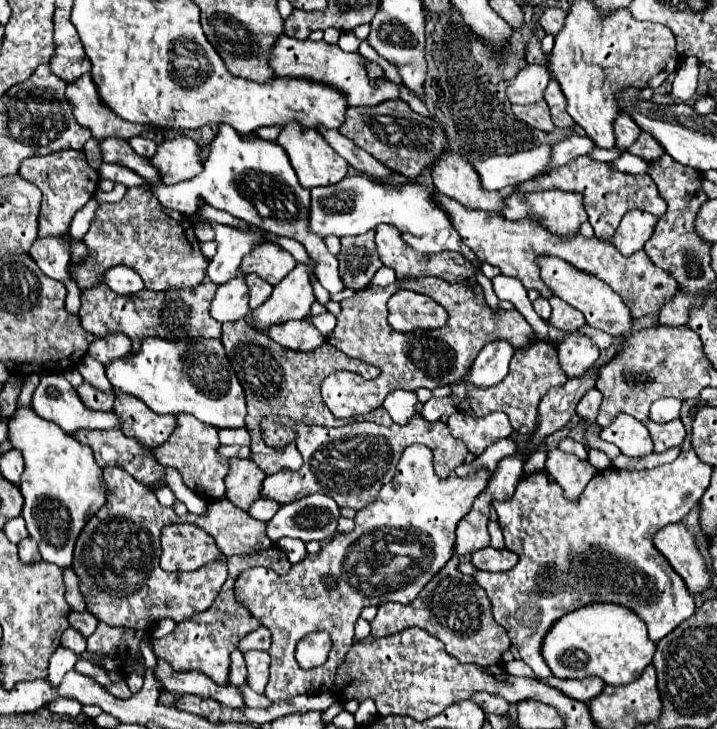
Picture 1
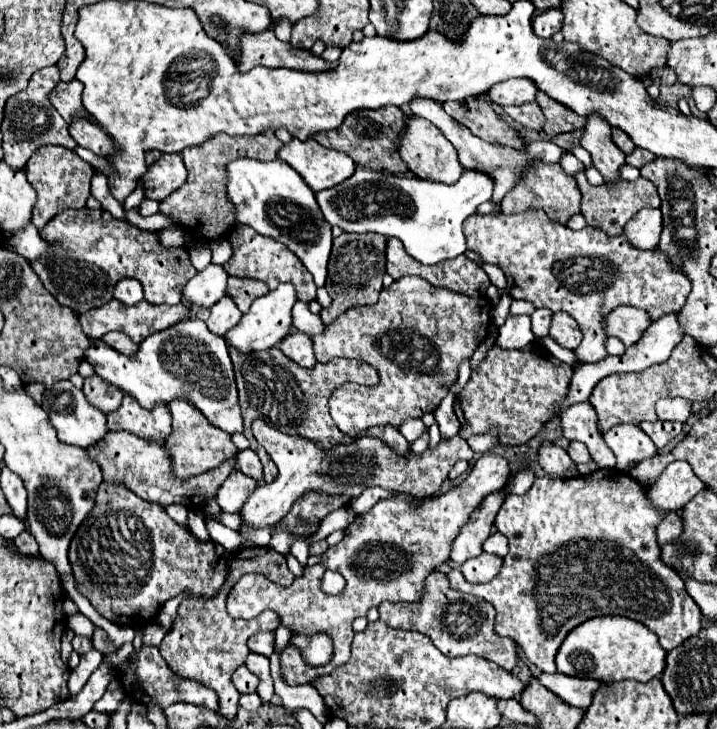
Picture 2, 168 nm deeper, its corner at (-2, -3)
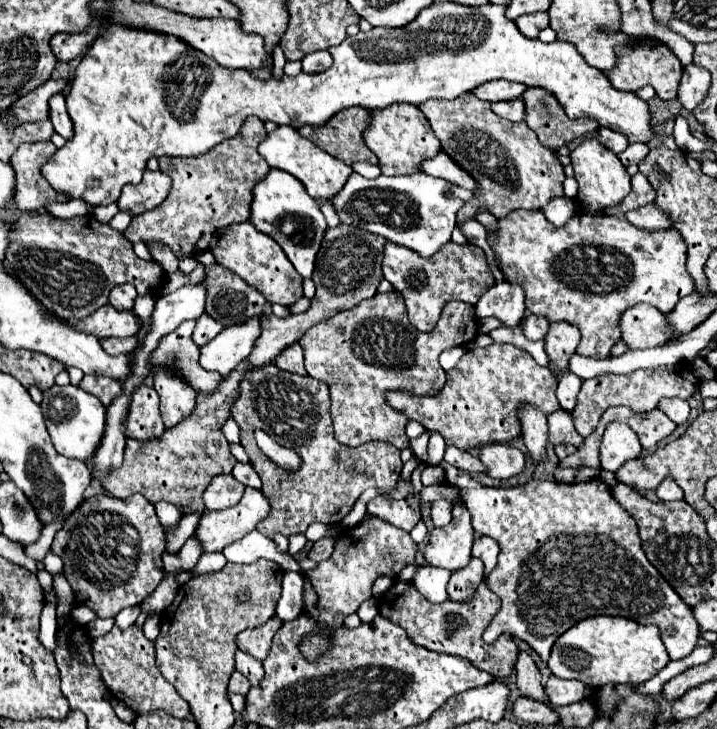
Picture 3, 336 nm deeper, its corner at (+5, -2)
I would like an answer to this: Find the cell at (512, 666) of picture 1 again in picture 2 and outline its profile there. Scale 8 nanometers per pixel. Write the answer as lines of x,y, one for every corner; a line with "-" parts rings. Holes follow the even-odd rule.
542,673
538,675
538,681
568,705
582,707
582,709
590,705
596,689
600,687
600,683
594,679
580,679
580,677
570,677
562,673
552,673
552,675

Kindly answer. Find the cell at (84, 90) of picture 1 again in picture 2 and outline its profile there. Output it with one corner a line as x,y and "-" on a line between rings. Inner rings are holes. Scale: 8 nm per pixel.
72,79
68,83
60,81
60,85
56,85
56,89
50,93
50,101
52,101
54,109
68,123
72,121
72,117
90,119
90,115
86,113
84,105
82,105
82,89
84,89
84,85
78,79

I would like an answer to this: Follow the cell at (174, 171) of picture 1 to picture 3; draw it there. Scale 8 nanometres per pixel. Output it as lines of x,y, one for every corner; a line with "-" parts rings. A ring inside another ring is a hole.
145,170
139,184
127,184
119,196
119,210
129,210
131,214
143,214
159,206
171,190
171,178
161,170

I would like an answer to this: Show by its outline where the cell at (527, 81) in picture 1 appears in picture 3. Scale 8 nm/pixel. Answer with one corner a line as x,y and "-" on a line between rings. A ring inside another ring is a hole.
497,80
497,82
481,84
481,88
475,88
473,94
475,94
477,98
481,98
481,100
487,100
487,102
501,102
501,100
521,98
525,90
527,90
525,84
507,82
507,80

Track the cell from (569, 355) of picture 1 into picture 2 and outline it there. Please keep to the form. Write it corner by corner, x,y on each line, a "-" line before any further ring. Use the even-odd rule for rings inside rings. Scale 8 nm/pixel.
528,209
518,215
470,215
464,223
464,233
468,249
478,253
486,263
494,263
504,271
508,279
508,291
514,299
530,301
534,303
534,307
546,307
552,313
566,311
578,321
584,339
574,353
582,363
596,363
608,355
606,315
618,305
644,309
656,321
662,315
680,311
690,293
690,281
688,277
684,277
684,271
676,269
676,265
672,265
672,261
668,261
668,257
664,257
660,249
636,249
624,235
612,237
602,229
590,225
586,225
582,231
572,231
556,221
550,221
542,209

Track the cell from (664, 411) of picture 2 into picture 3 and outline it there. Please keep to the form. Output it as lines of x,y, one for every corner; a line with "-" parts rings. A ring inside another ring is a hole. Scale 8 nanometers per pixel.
665,398
659,402
659,410
665,412
675,424
683,424
689,418
689,404
681,398

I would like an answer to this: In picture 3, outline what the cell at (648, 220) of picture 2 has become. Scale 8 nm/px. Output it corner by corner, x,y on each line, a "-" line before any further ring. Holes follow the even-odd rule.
653,204
635,208
633,212
627,212
625,218
633,226
637,226
641,230
649,230
649,232
657,232
657,230
663,230
663,228
671,228
669,220
665,220
665,214
661,214

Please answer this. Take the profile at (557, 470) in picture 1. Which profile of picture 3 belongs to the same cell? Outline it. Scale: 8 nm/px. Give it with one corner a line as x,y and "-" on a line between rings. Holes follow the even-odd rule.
525,406
519,418
527,452
535,464
541,464
547,458
547,416
533,406

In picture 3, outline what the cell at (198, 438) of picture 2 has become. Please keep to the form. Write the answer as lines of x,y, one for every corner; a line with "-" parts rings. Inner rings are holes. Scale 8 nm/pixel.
157,370
155,390
161,398
161,416
165,428
177,426
183,418
187,418
193,412
197,404
197,392
193,392
189,384
185,384
175,372

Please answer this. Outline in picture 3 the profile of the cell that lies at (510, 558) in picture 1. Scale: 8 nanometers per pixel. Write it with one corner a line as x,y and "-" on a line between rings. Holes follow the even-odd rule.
471,558
471,562
465,568
453,572
449,586
447,586
449,600
461,602
461,600
471,598
481,582
483,582
483,564
481,560

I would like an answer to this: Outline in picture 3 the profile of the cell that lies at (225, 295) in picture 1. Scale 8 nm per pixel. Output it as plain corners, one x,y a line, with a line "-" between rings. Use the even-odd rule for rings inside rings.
203,314
203,316
197,320
195,332
193,332
193,340
195,340
197,346
203,346
203,344
207,344
211,338
215,338
221,330
223,330
223,324
221,324
221,322
217,322
215,318
211,318
209,314

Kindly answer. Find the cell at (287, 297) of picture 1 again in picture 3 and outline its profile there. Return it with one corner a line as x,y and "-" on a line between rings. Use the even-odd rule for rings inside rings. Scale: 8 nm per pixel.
253,316
239,326
223,328
211,342
201,348
201,366
227,376
243,362
261,336
261,316

